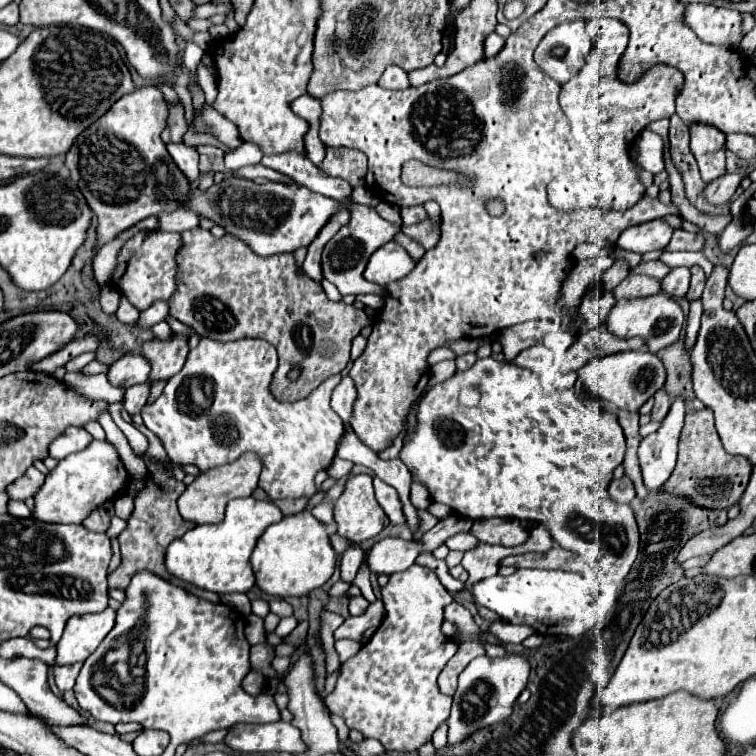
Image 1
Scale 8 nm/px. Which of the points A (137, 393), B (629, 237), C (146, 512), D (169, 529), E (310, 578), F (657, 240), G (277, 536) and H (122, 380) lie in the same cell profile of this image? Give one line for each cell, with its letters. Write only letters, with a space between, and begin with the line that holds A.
A
B F
C D
E G
H

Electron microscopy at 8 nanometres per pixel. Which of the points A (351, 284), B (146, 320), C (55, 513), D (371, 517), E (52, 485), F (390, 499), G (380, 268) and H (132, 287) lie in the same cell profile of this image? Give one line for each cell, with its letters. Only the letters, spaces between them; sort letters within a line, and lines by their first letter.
A
B
C E
D
F
G
H

